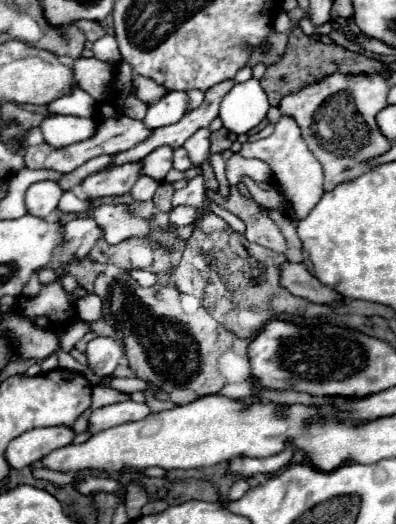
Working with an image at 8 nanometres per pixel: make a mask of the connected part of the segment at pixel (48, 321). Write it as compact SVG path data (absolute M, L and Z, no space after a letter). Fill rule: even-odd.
M60 278L52 284L44 284L36 298L20 298L18 312L28 316L36 326L48 330L60 330L62 318L74 318L74 298L84 296L86 290L78 286L74 294L66 294Z

